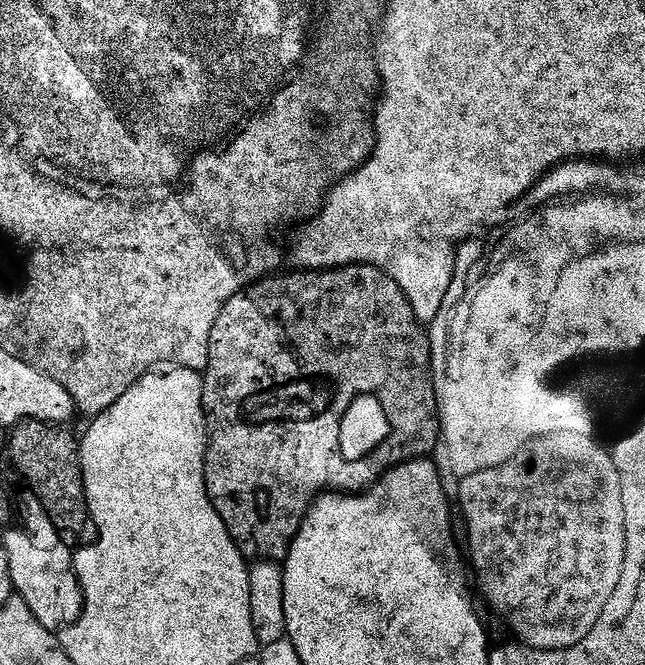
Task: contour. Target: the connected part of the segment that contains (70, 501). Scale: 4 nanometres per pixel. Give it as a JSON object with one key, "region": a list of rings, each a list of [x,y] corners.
{"region":[[[19,420],[7,433],[7,454],[12,455],[13,462],[20,467],[25,482],[32,487],[41,506],[56,516],[60,524],[72,524],[86,516],[80,446],[77,433],[70,429],[62,424],[49,424],[46,420]]]}

